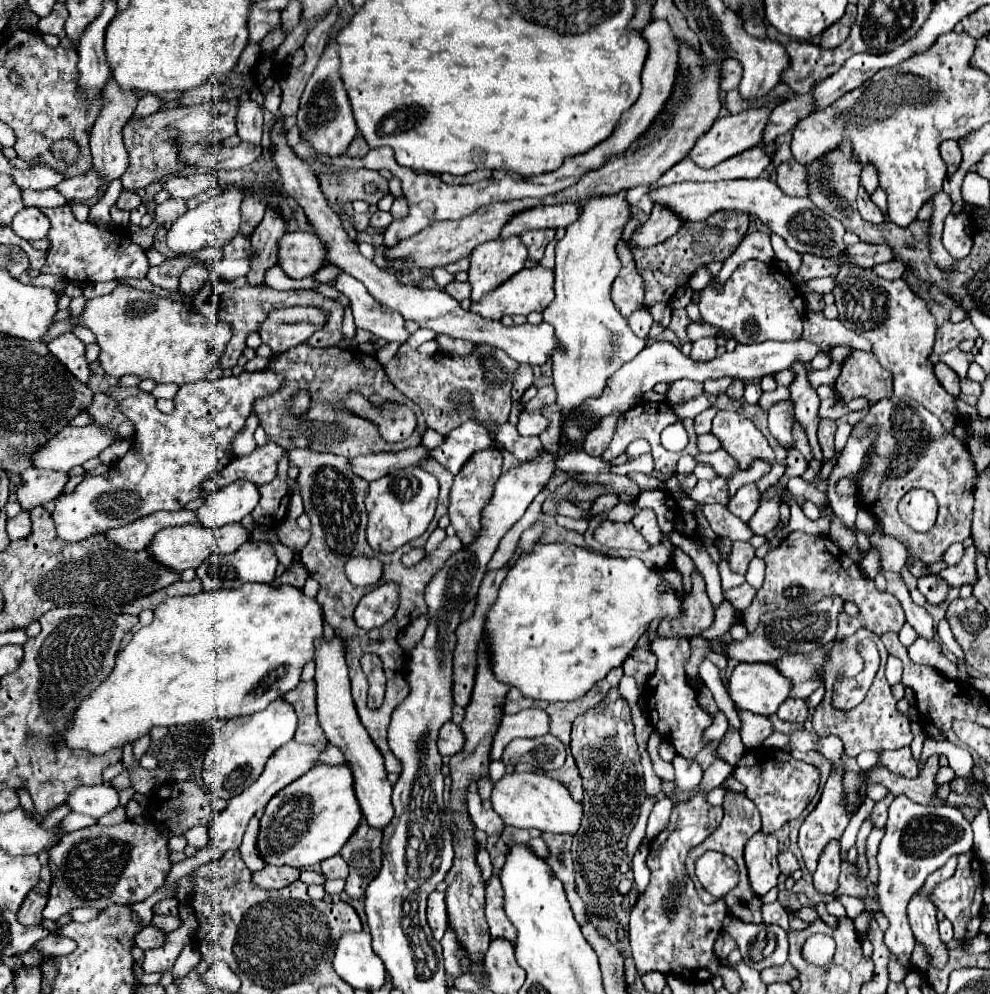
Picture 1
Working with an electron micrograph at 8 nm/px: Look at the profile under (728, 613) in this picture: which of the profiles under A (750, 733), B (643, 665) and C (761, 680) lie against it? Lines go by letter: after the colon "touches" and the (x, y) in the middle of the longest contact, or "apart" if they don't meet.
A: apart
B: apart
C: apart

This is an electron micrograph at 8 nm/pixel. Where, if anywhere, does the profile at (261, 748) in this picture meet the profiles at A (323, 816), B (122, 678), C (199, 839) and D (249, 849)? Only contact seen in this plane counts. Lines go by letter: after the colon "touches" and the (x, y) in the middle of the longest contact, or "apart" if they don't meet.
A: apart
B: touches (255, 711)
C: apart
D: apart

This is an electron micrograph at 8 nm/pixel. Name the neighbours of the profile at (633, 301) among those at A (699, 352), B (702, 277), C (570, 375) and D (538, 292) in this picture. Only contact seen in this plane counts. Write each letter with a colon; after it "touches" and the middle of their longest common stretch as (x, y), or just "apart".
A: apart
B: apart
C: touches (614, 280)
D: apart

